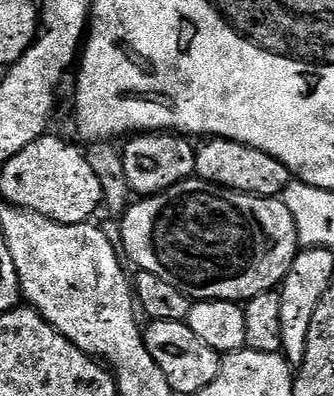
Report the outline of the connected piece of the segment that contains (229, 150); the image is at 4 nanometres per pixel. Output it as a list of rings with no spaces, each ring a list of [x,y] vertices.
[[[212,138],[200,141],[195,151],[195,172],[206,182],[223,186],[226,190],[236,190],[242,194],[255,194],[258,198],[277,198],[284,188],[293,181],[293,175],[285,164],[273,160],[257,148],[237,144],[228,138]]]

